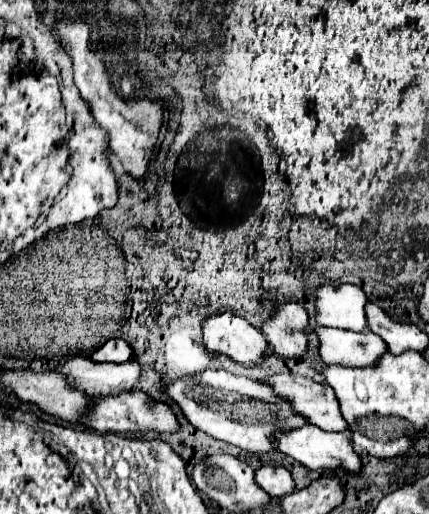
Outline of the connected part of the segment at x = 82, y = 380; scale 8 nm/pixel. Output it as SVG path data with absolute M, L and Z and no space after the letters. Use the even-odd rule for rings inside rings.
M70 358L56 366L56 372L76 386L76 390L88 396L100 394L122 394L134 388L140 378L140 364L136 360L124 364L96 364L88 358Z

